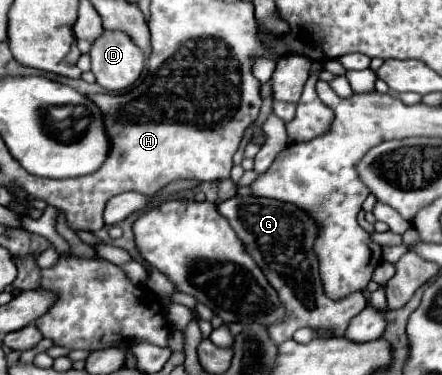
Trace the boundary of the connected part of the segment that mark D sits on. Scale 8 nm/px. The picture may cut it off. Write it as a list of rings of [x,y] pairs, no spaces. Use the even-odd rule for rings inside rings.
[[[104,30],[102,36],[94,40],[90,58],[96,82],[108,92],[130,88],[144,68],[144,52],[132,44],[124,32]]]

